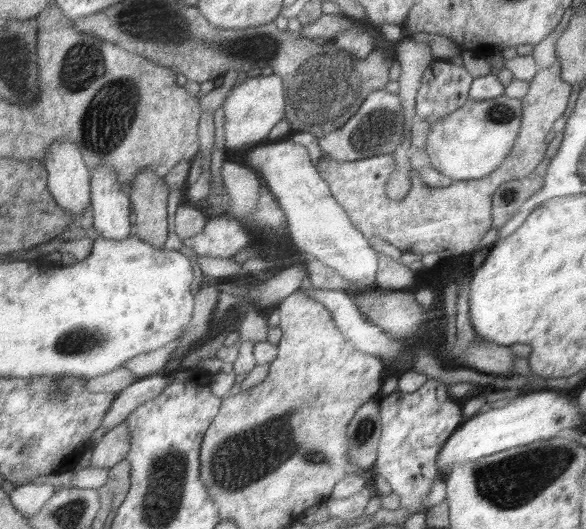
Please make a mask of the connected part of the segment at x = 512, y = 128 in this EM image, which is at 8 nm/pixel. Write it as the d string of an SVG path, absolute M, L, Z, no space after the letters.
M500 95L493 100L468 100L461 108L444 116L430 125L425 151L431 160L431 169L444 174L454 181L479 180L487 177L500 166L510 149L514 147L523 118L523 105L520 99Z

